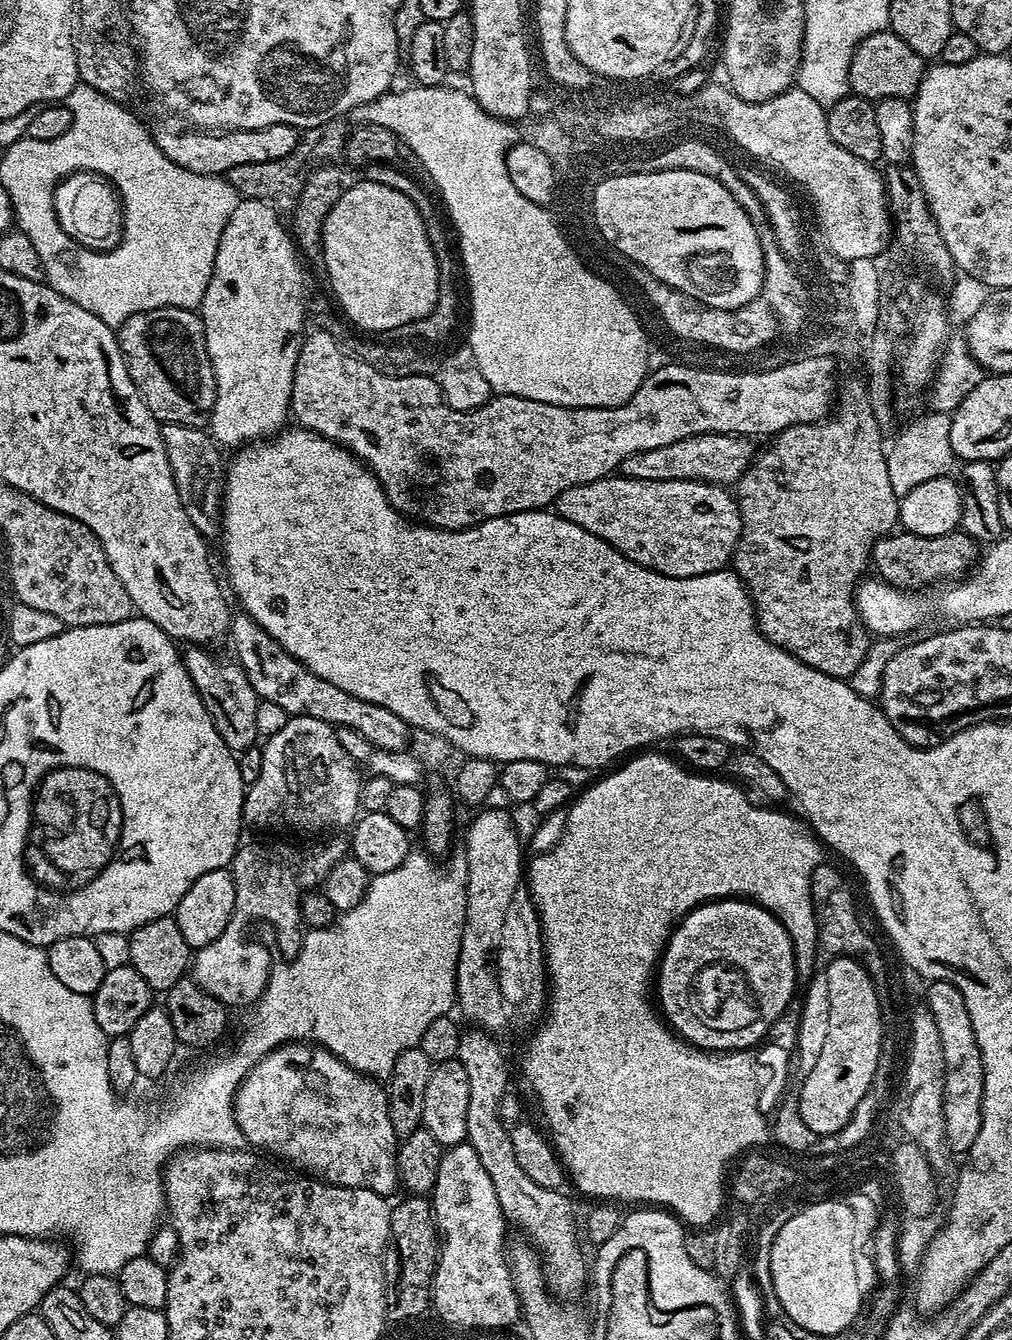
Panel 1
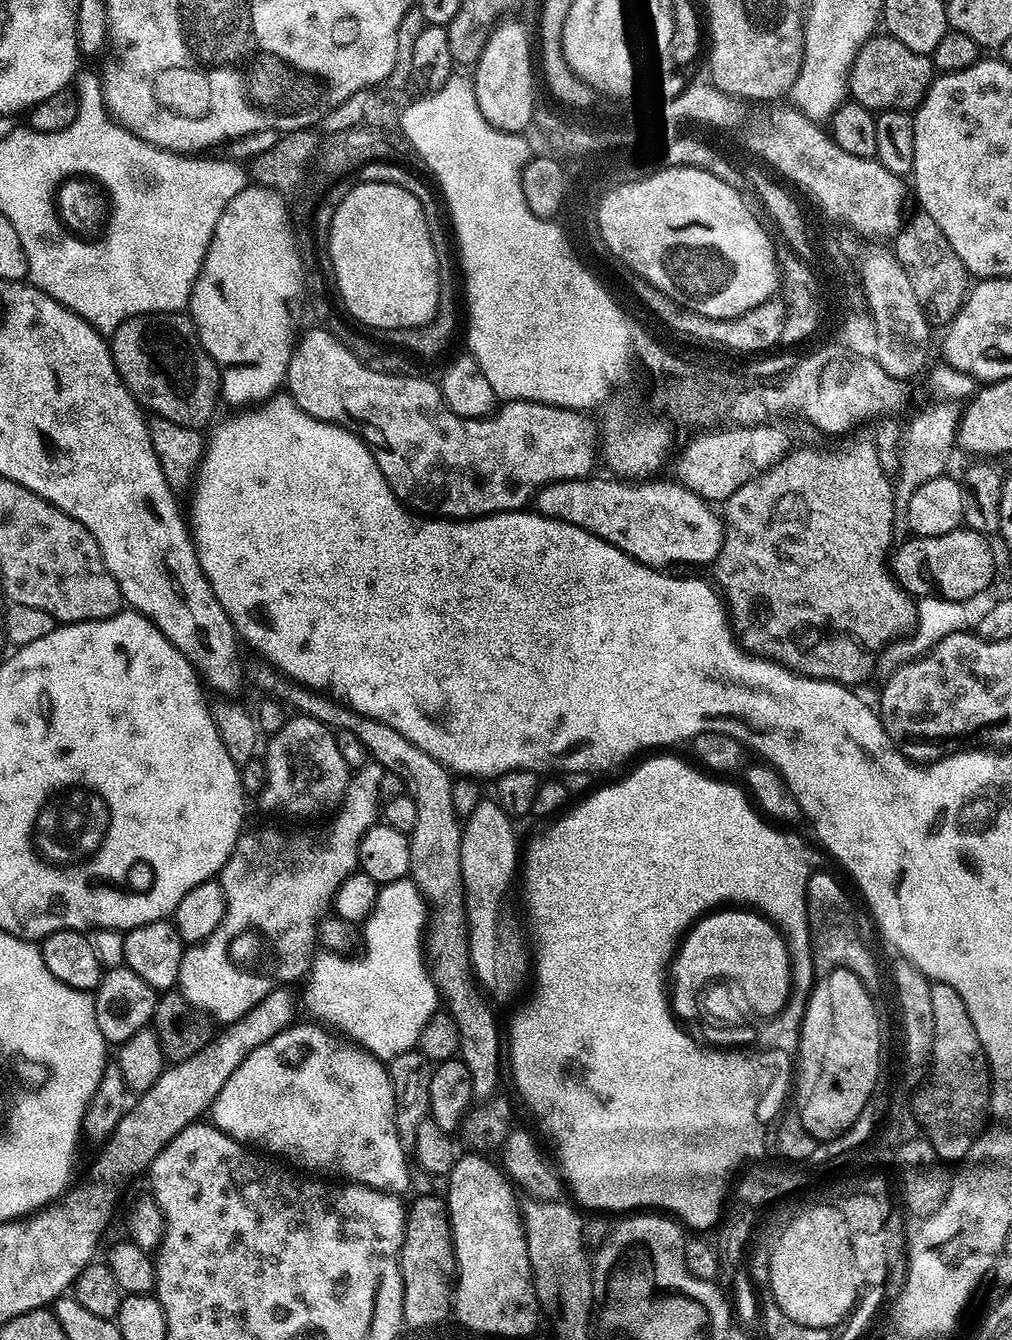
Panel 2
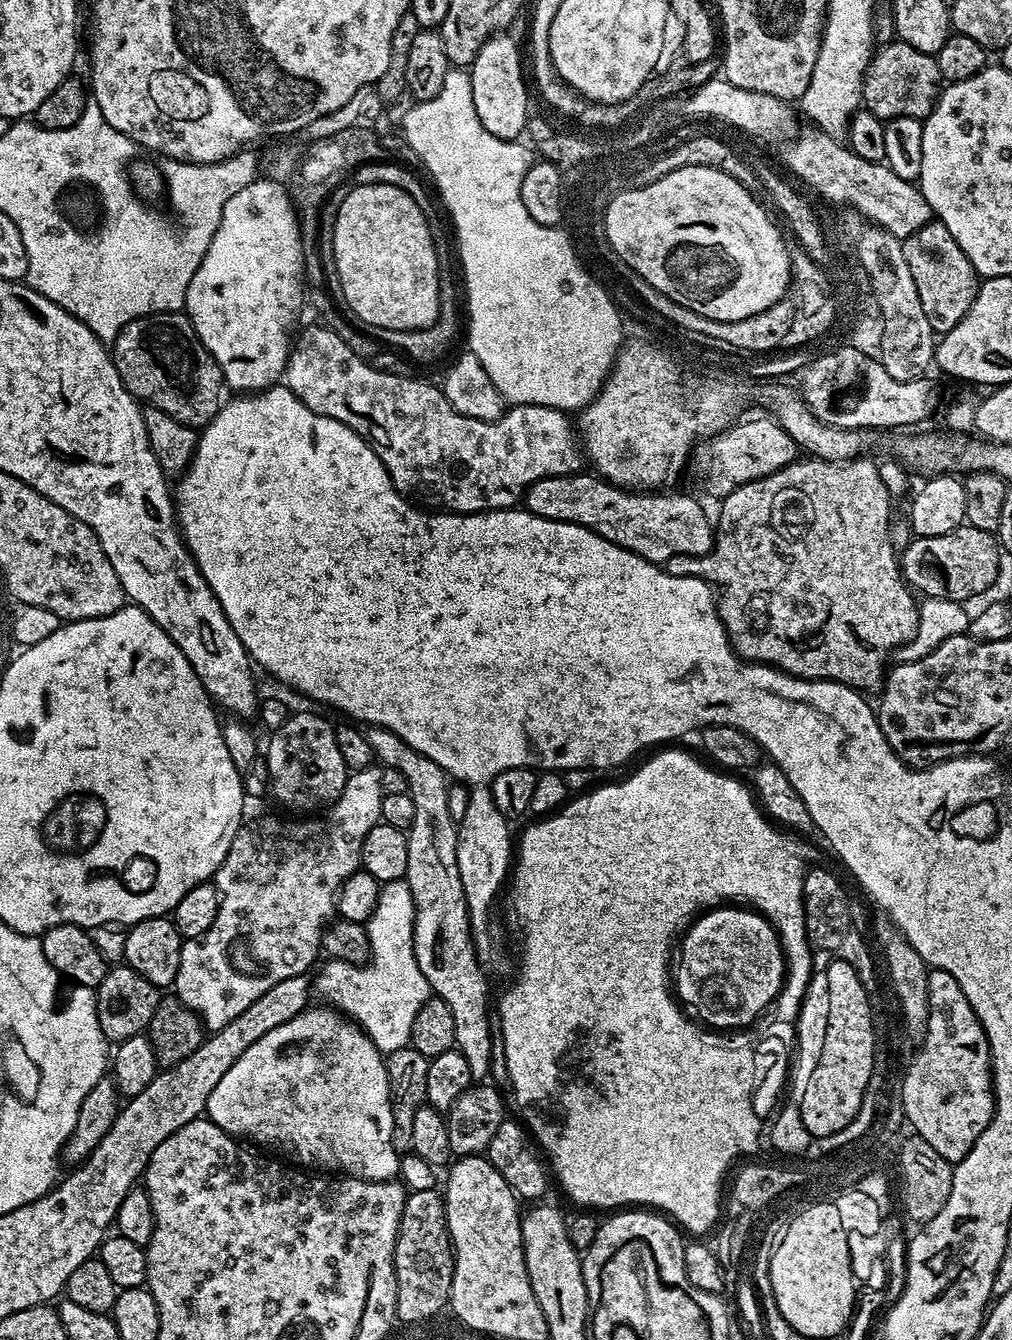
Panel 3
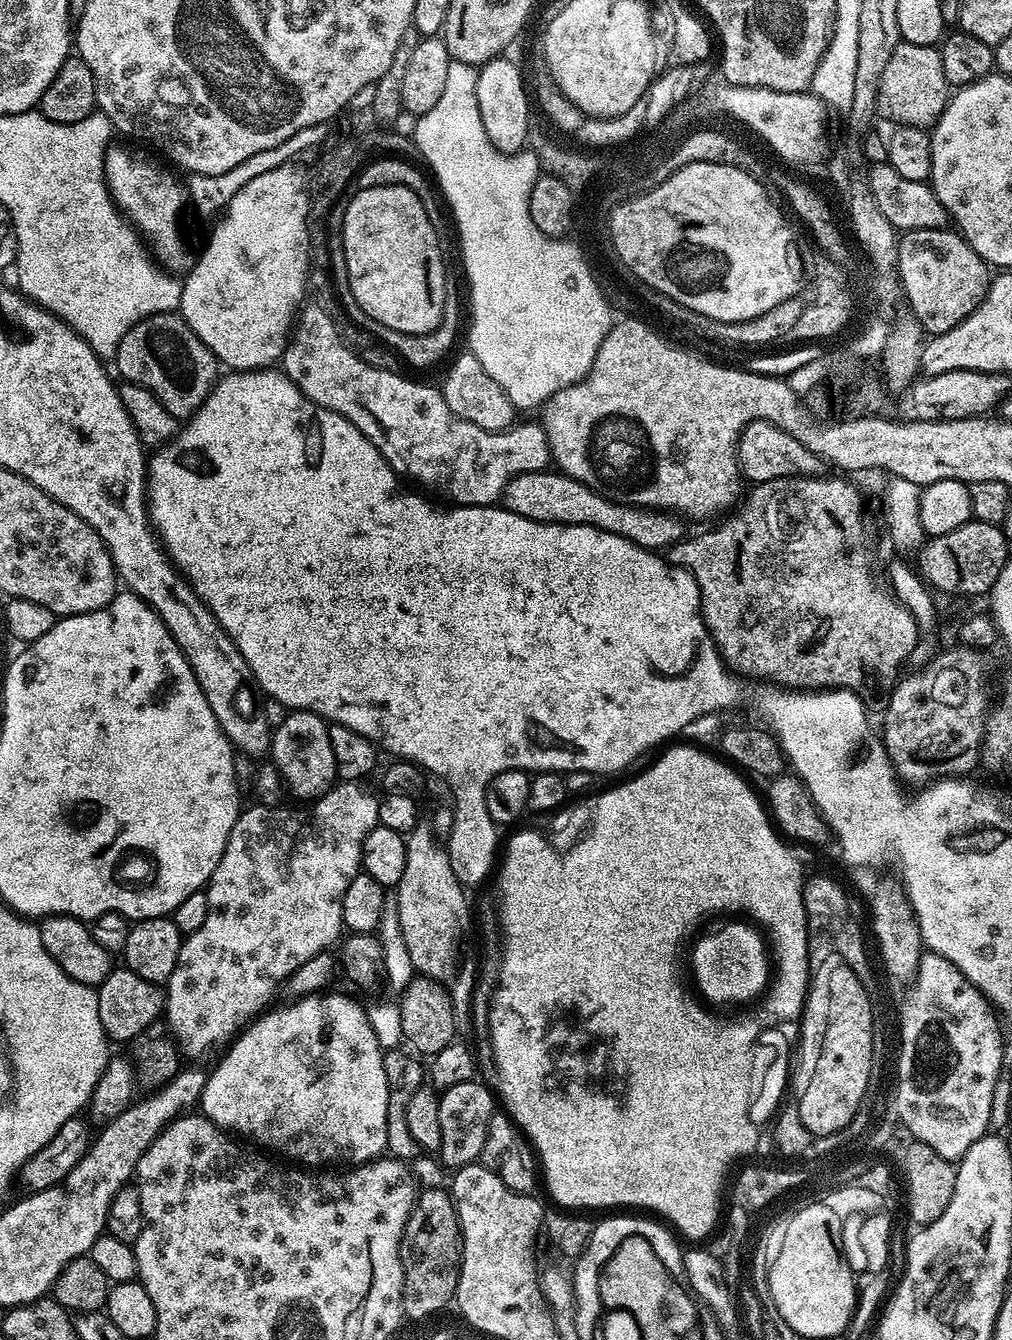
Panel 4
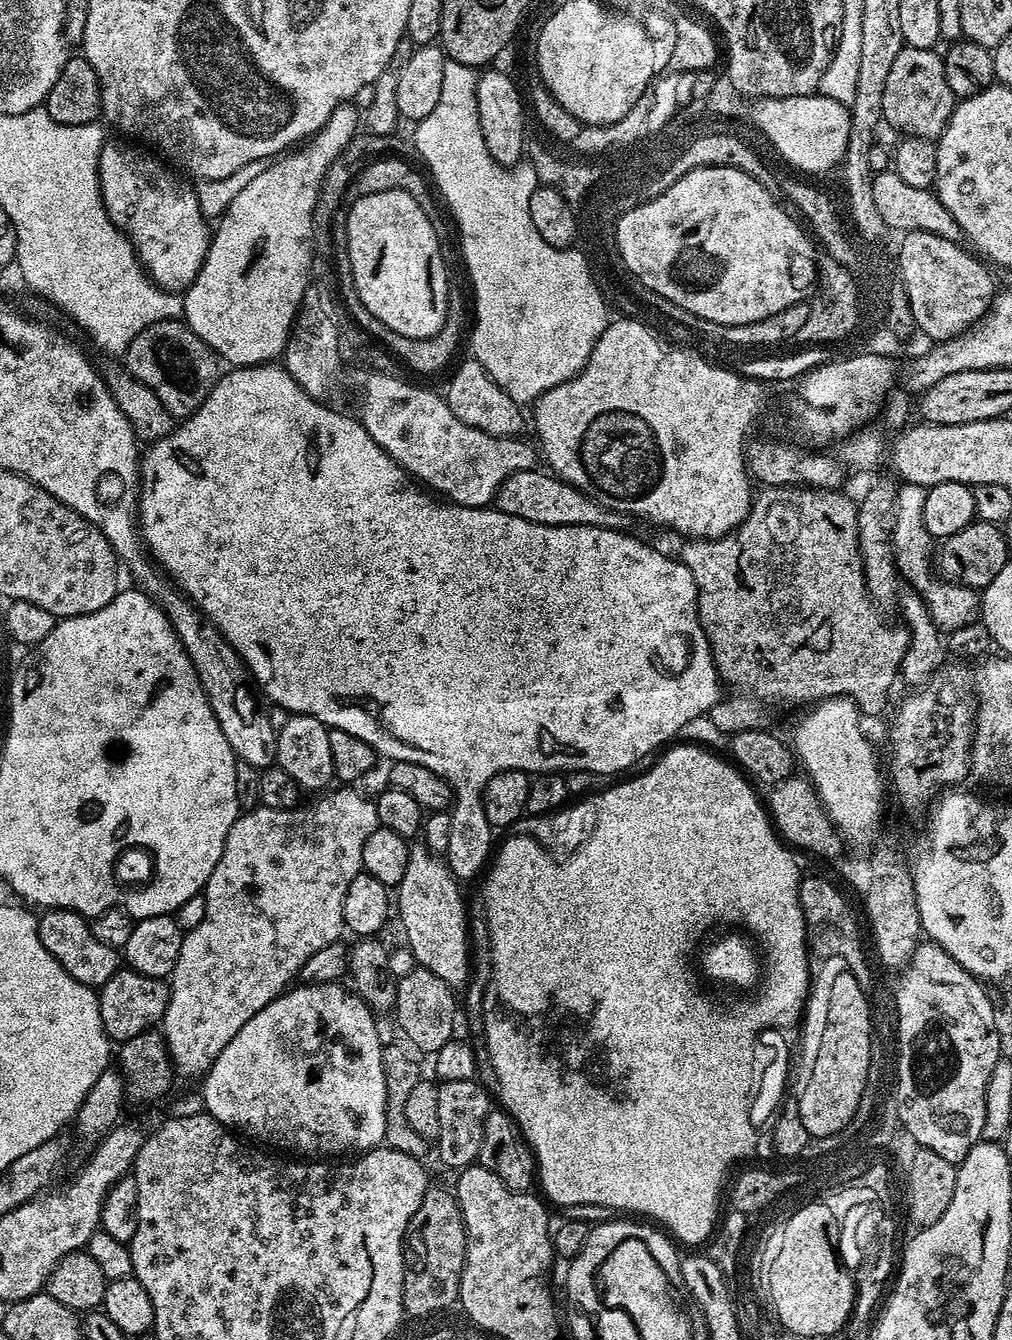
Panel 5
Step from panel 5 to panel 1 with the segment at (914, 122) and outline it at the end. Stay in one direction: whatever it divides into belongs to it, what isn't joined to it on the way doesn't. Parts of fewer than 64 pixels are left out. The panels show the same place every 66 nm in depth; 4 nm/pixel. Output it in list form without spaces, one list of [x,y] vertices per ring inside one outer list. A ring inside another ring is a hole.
[[[885,30],[867,36],[856,47],[848,70],[848,87],[853,93],[873,102],[886,98],[908,100],[915,97],[926,71],[925,57],[919,56],[895,32]]]

